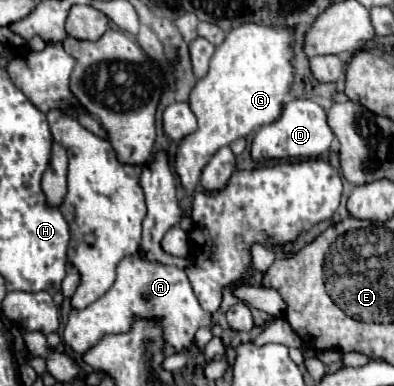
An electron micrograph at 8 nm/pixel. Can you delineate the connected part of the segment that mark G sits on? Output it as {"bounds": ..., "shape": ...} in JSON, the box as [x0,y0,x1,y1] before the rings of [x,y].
{"bounds":[174,24,294,216],"shape":[[[244,24],[240,28],[234,28],[226,36],[222,46],[216,48],[208,74],[196,82],[188,100],[192,112],[196,114],[198,128],[178,144],[174,156],[174,172],[184,192],[184,198],[180,200],[184,216],[192,214],[192,192],[196,190],[200,172],[208,164],[208,160],[236,138],[244,138],[254,132],[254,128],[278,120],[284,96],[288,94],[294,78],[294,70],[290,64],[290,46],[292,32],[286,28],[274,30],[260,24]]]}

